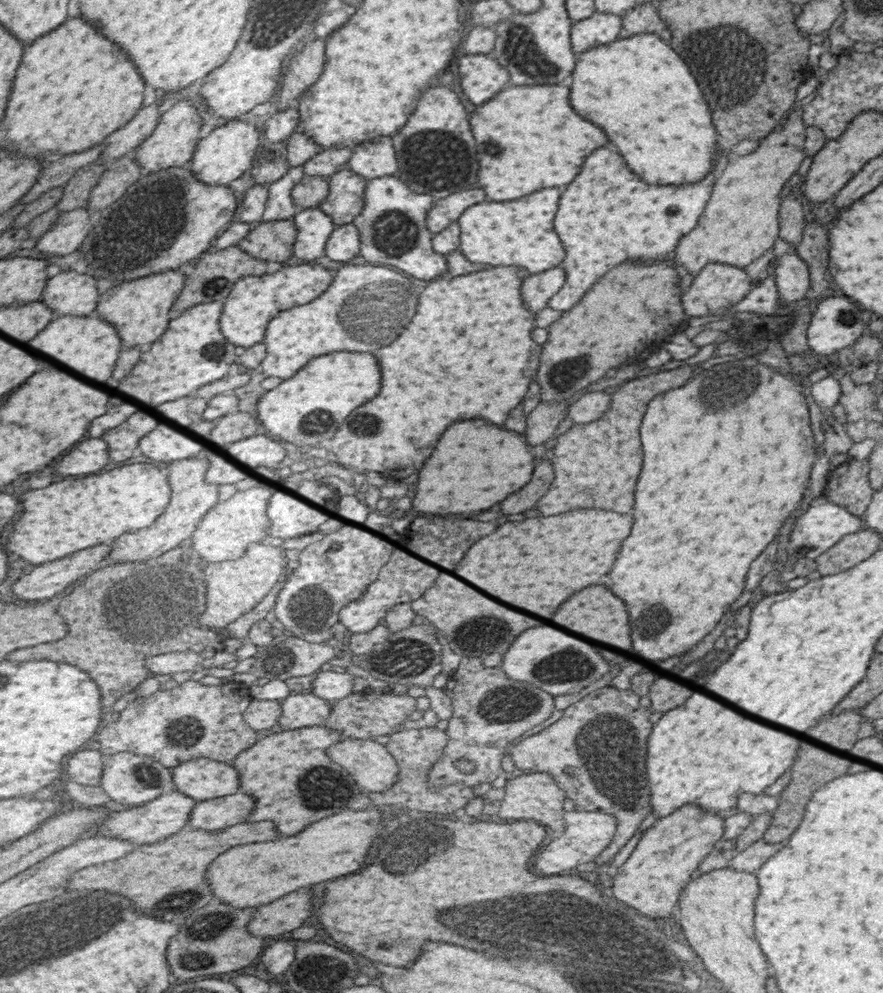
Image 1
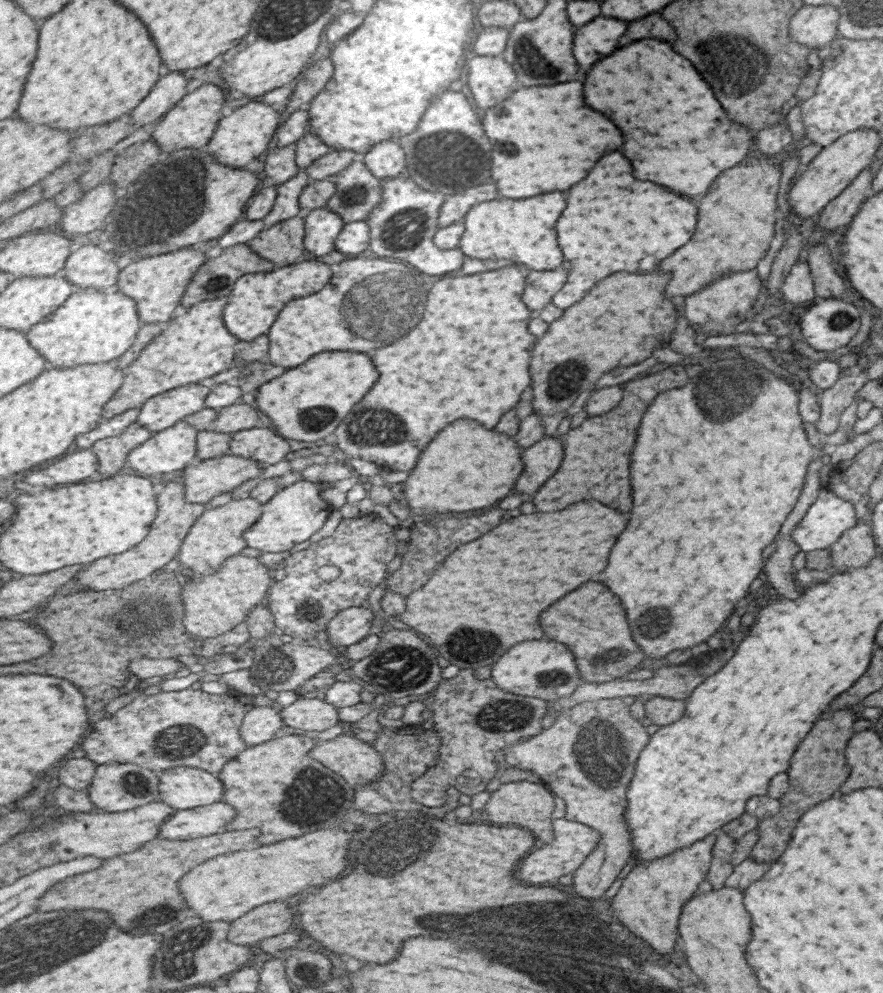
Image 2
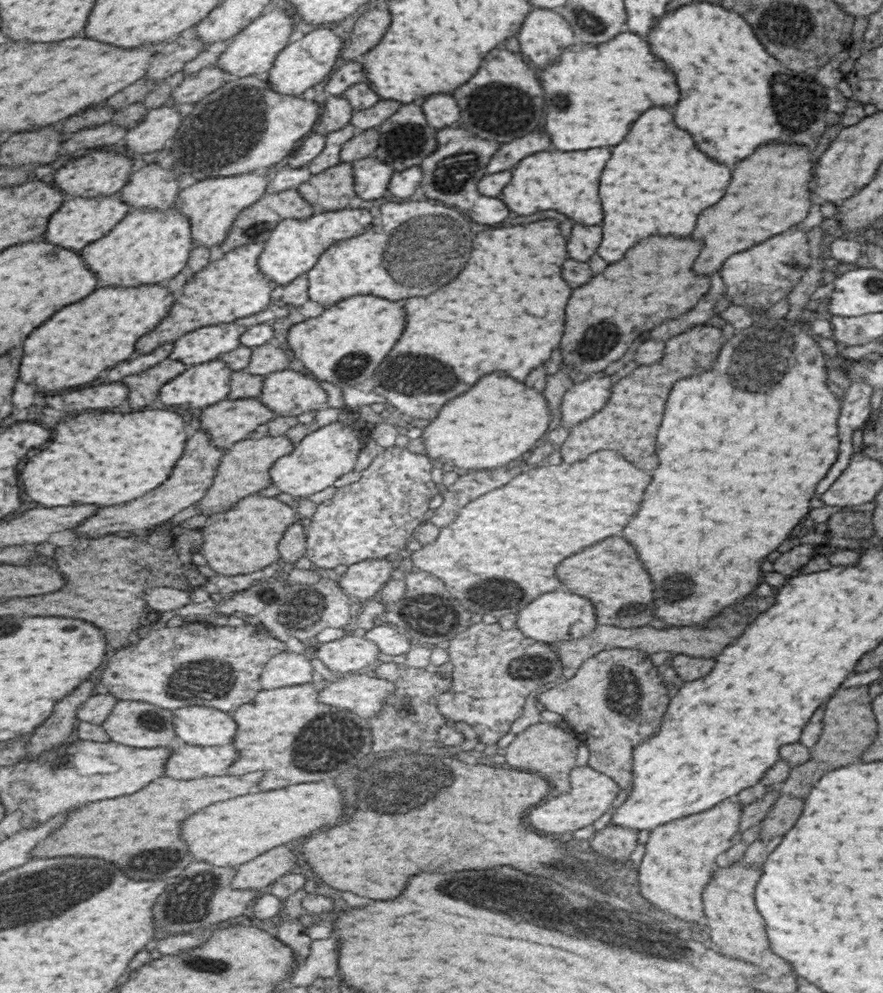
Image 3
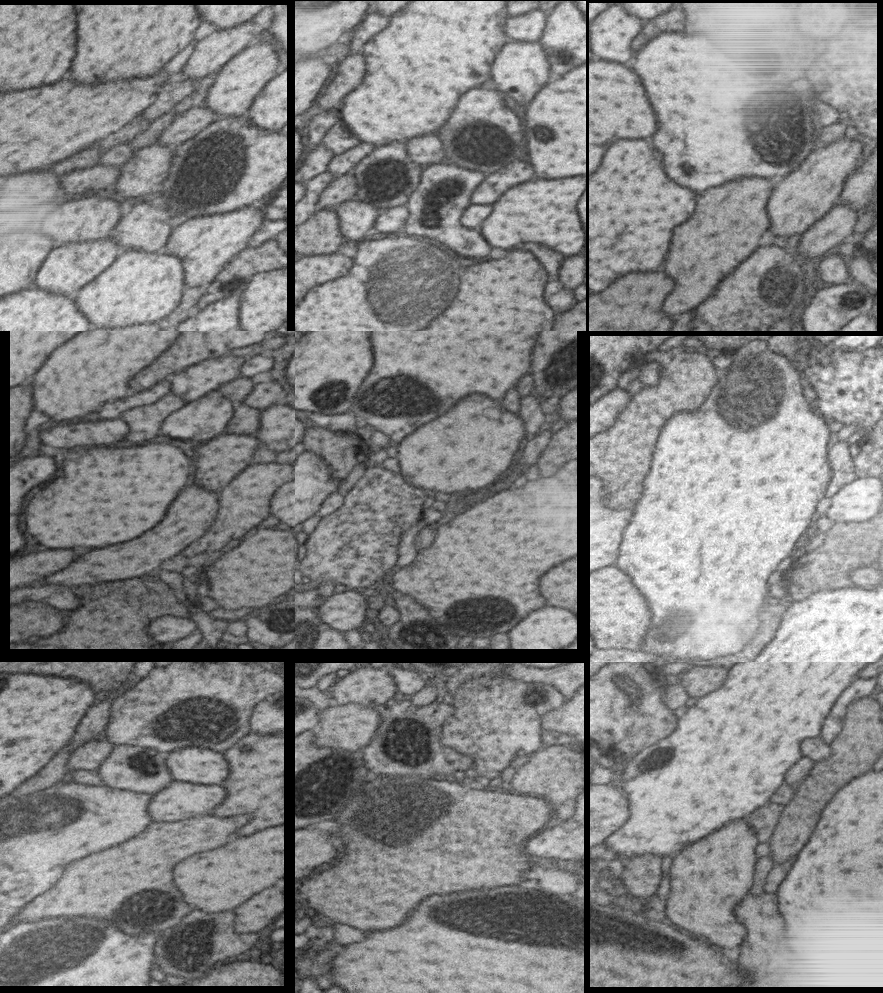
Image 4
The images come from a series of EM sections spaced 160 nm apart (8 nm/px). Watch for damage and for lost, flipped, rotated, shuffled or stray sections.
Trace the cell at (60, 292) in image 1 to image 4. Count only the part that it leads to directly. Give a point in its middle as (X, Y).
(146, 229)

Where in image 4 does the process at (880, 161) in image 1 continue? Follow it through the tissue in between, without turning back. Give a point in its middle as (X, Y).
(836, 226)

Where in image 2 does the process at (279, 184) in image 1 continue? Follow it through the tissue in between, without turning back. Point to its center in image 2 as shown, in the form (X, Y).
(286, 206)

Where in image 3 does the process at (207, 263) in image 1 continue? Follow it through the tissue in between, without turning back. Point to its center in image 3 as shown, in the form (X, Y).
(254, 225)

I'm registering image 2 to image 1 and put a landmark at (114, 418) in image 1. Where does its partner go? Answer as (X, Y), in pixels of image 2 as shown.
(107, 432)

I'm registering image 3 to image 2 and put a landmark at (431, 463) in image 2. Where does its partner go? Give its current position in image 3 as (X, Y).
(467, 408)

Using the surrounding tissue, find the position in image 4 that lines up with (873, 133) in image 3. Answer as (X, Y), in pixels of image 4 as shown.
(844, 143)

